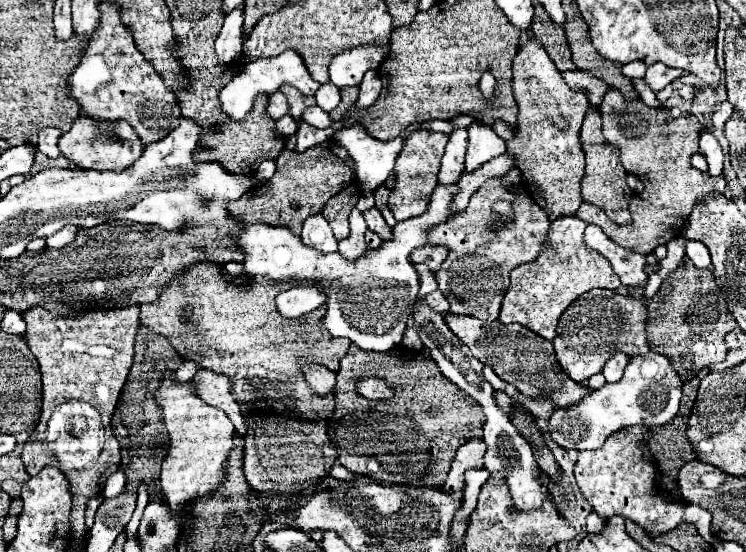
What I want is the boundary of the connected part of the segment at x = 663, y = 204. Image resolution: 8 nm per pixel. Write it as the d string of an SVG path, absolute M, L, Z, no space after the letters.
M617 89L607 91L603 103L599 105L599 113L603 117L603 135L621 151L623 167L637 175L643 181L645 189L629 203L629 211L633 215L631 225L614 223L603 209L589 203L581 203L577 217L585 223L599 225L603 233L607 233L607 237L621 247L647 255L657 245L665 245L681 235L687 215L691 213L691 207L695 199L699 199L699 195L707 195L709 191L723 193L727 181L721 175L711 177L693 169L691 155L697 153L697 143L703 127L691 113L673 119L669 111L649 107L641 99L623 99Z

